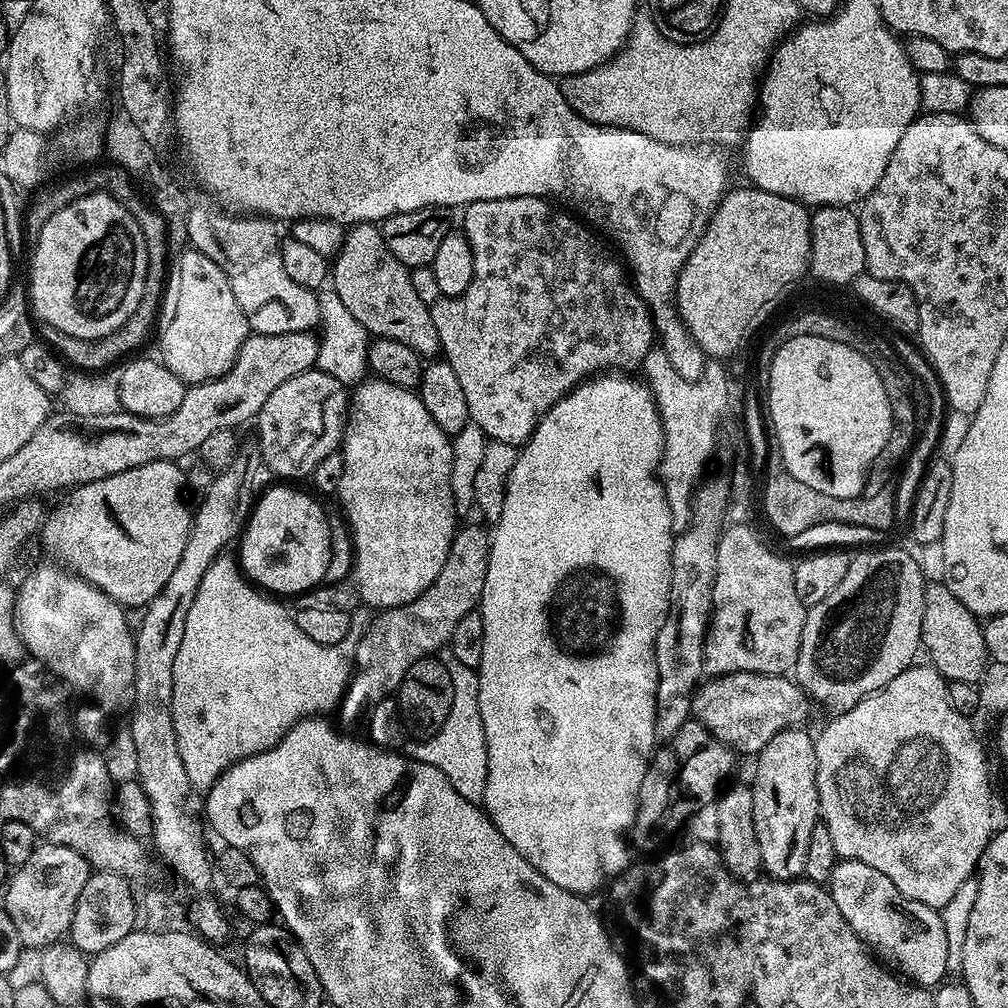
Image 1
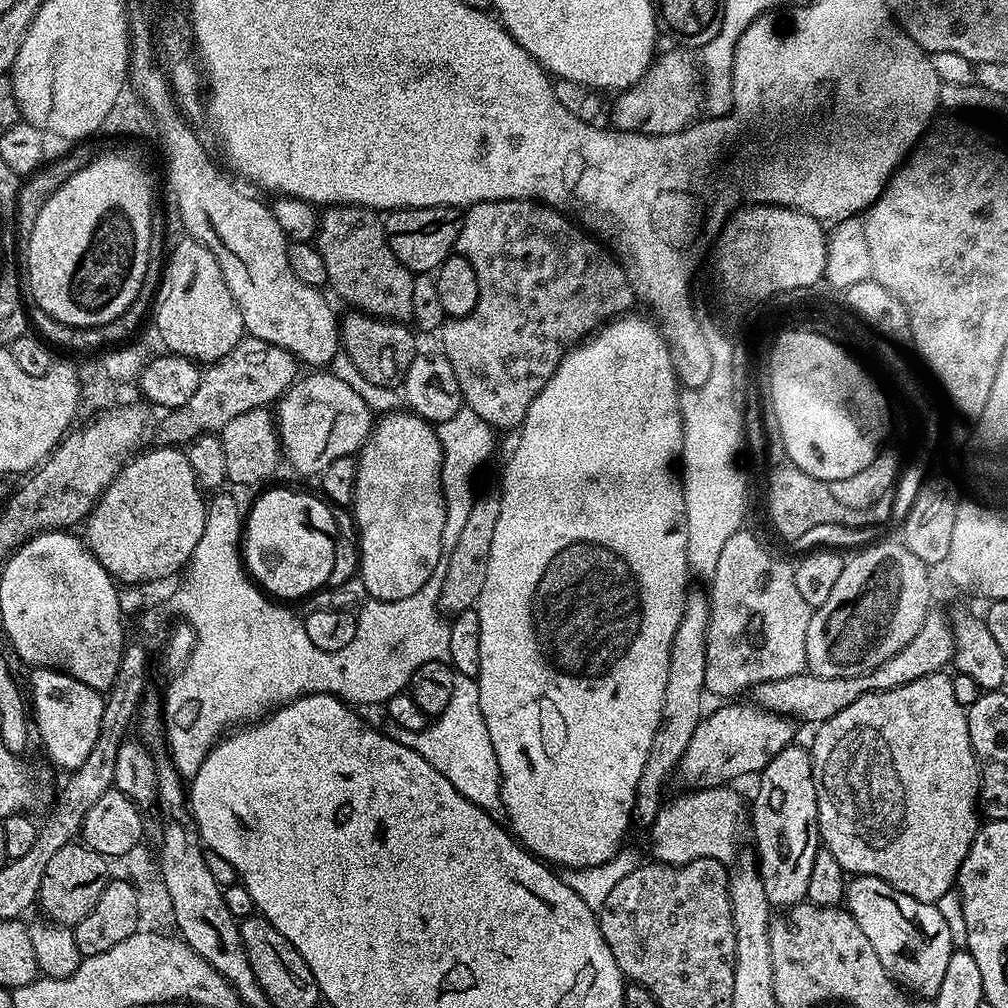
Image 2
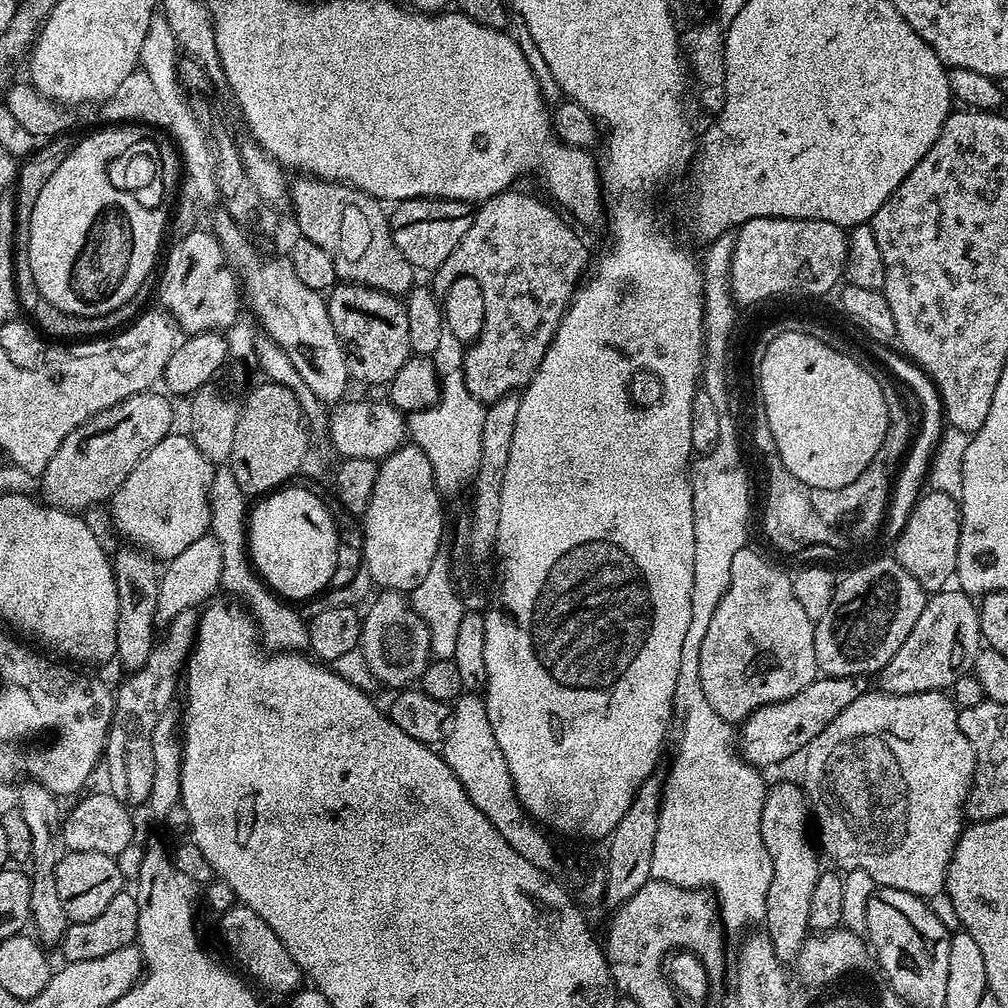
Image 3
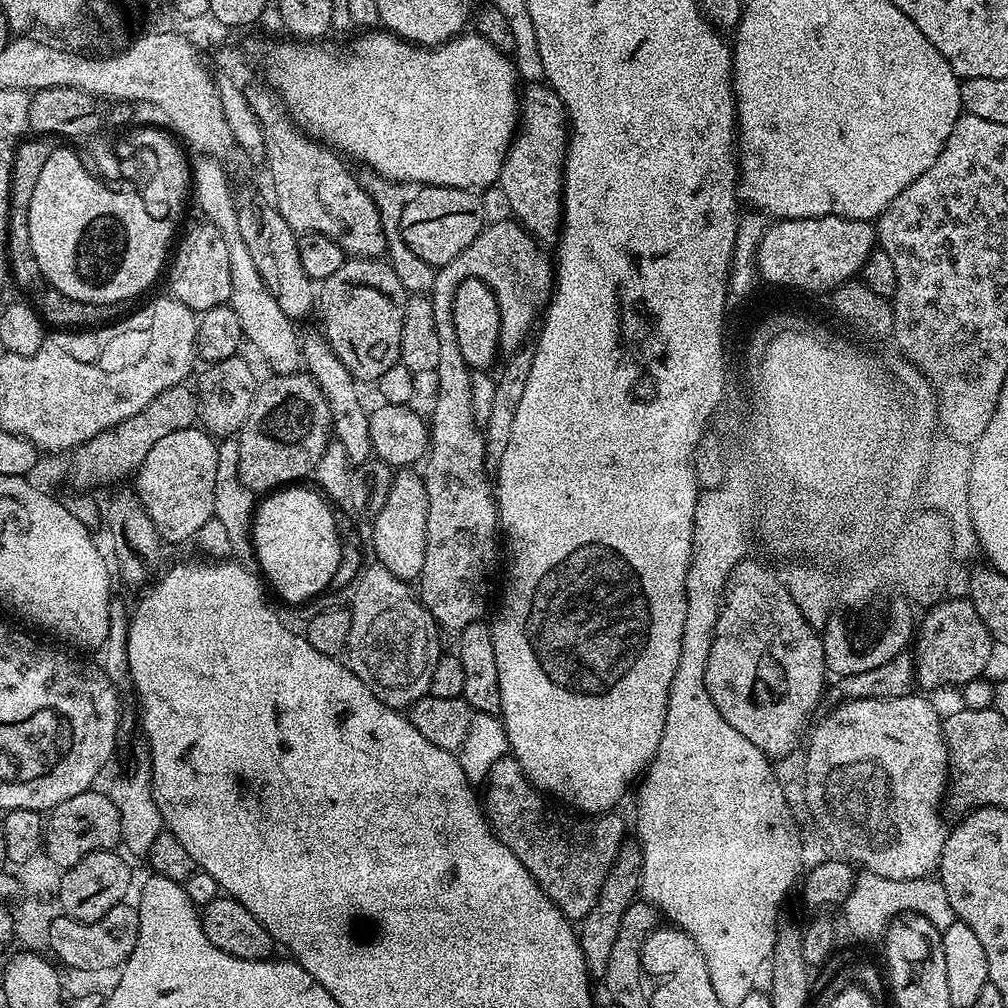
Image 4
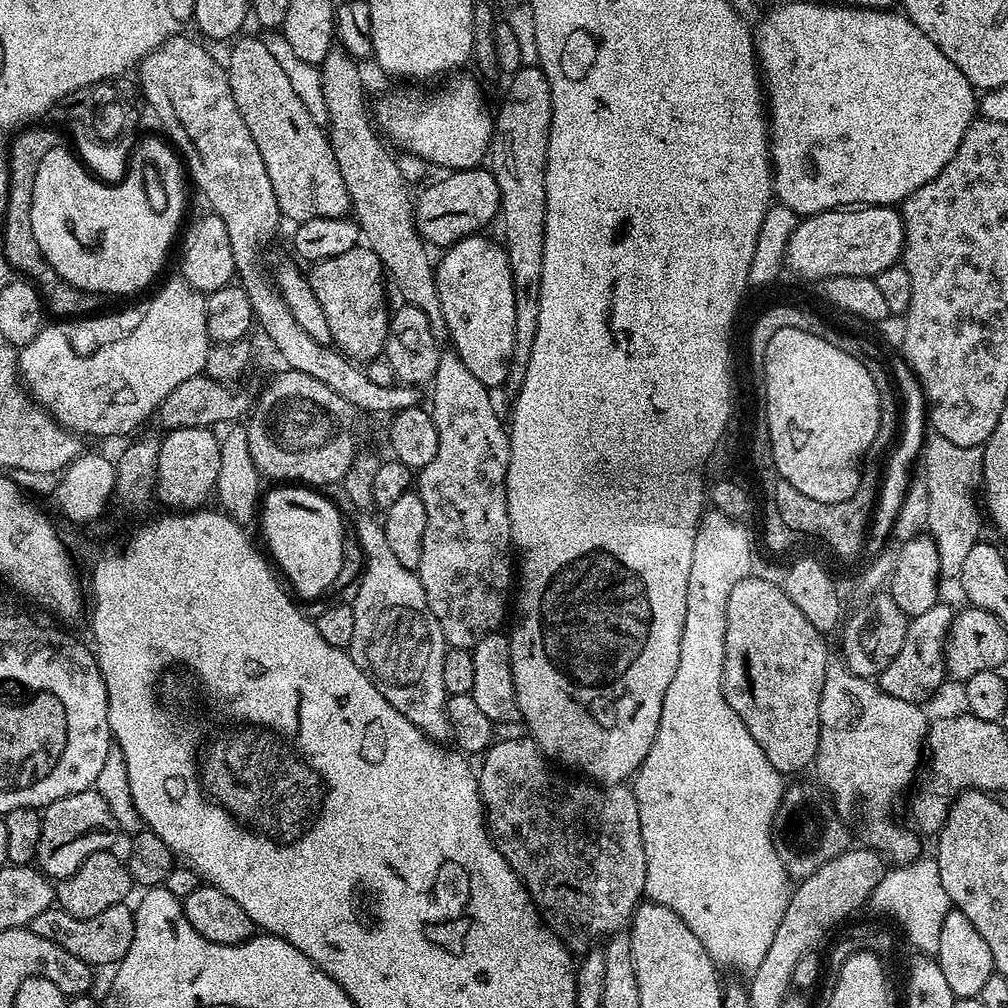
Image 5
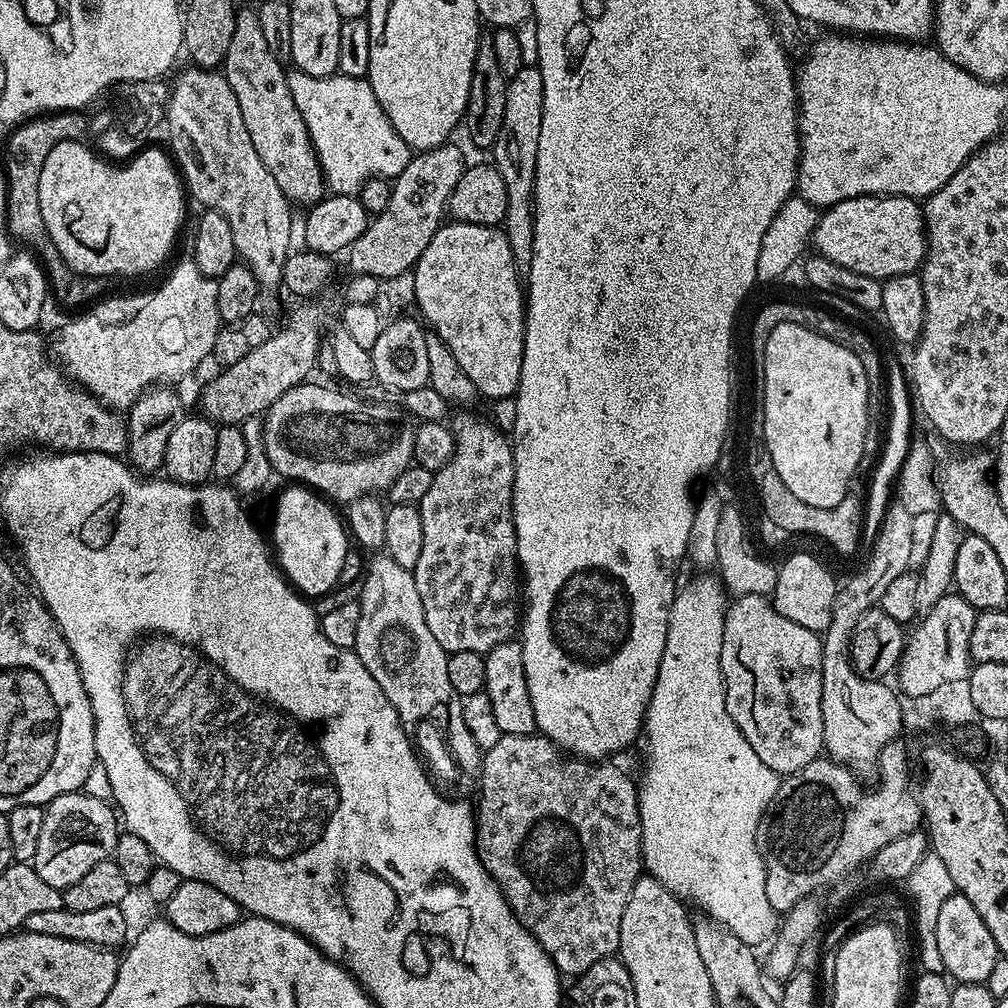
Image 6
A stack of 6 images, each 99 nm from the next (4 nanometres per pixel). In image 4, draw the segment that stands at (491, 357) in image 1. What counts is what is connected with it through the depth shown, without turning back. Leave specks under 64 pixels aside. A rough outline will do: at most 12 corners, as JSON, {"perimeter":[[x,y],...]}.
{"perimeter":[[507,218],[437,269],[429,295],[449,311],[480,280],[499,306],[500,346],[525,345],[555,285],[539,241]]}

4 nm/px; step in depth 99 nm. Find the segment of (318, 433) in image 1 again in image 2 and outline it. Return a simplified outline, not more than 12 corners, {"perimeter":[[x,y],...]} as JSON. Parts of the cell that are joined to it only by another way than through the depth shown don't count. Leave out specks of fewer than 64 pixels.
{"perimeter":[[332,371],[301,375],[274,419],[286,464],[316,478],[359,453],[374,413]]}

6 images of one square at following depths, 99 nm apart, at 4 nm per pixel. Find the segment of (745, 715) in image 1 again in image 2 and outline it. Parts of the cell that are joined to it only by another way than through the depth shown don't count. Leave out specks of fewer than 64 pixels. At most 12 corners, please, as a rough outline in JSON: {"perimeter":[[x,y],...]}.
{"perimeter":[[929,611],[894,656],[863,676],[801,674],[751,689],[769,714],[825,724],[850,702],[944,672],[953,621]]}

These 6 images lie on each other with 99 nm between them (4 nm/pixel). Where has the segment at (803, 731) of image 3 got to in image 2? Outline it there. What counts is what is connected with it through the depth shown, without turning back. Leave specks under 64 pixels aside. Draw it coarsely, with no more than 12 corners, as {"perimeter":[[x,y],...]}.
{"perimeter":[[728,702],[680,758],[689,789],[763,772],[793,721]]}

